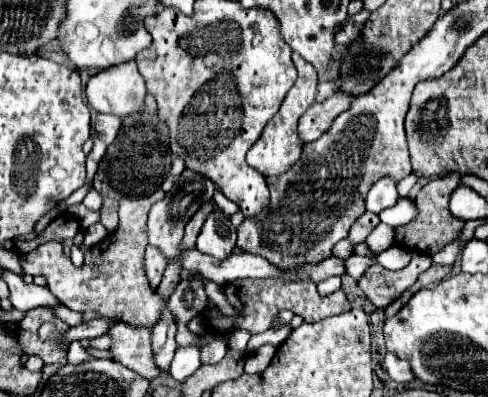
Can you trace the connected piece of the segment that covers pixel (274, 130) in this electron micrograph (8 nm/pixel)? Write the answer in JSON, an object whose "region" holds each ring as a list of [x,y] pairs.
{"region":[[[292,53],[292,61],[298,69],[298,79],[292,85],[292,89],[286,93],[280,111],[276,113],[276,117],[272,117],[272,121],[268,121],[268,125],[264,127],[264,133],[260,135],[260,139],[256,141],[256,145],[252,145],[252,149],[246,155],[246,161],[250,163],[250,167],[254,167],[258,173],[262,173],[264,177],[278,177],[280,173],[284,173],[286,169],[290,169],[302,153],[304,143],[300,141],[298,133],[296,133],[296,125],[300,115],[314,103],[314,93],[316,93],[316,69],[312,65],[308,65],[298,53]]]}

